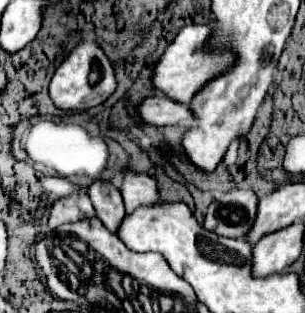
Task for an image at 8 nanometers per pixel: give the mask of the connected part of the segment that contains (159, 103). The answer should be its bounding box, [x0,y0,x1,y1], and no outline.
[136,92,192,126]

